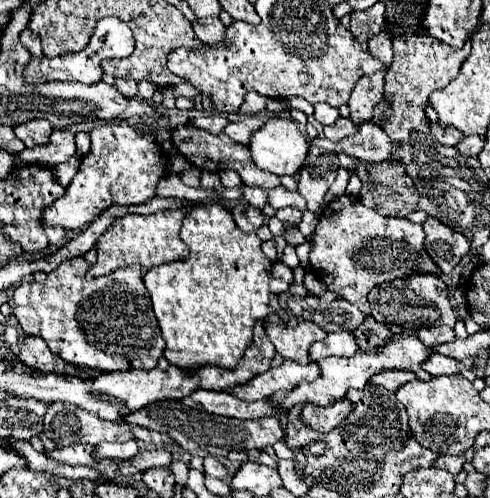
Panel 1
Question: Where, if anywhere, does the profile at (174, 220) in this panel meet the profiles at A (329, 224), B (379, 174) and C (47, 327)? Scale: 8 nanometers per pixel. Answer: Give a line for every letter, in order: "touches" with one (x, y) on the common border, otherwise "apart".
A: apart
B: apart
C: touches (113, 271)

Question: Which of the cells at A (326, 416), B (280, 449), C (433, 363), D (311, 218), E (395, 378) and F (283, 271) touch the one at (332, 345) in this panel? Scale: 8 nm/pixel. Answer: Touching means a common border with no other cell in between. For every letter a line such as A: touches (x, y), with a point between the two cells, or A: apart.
A: apart
B: touches (336, 356)
C: apart
D: apart
E: apart
F: apart

